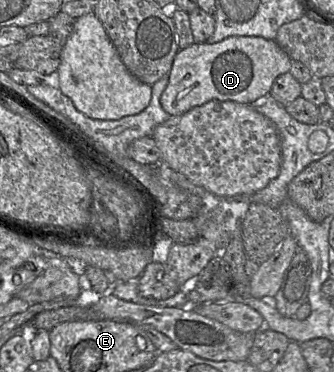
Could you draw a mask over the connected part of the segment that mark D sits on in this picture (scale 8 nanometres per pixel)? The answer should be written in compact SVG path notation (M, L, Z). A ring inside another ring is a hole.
M230 36L214 44L194 43L179 49L169 80L160 96L162 108L171 116L181 115L210 100L252 105L269 96L274 80L290 71L292 59L276 43L257 36Z

